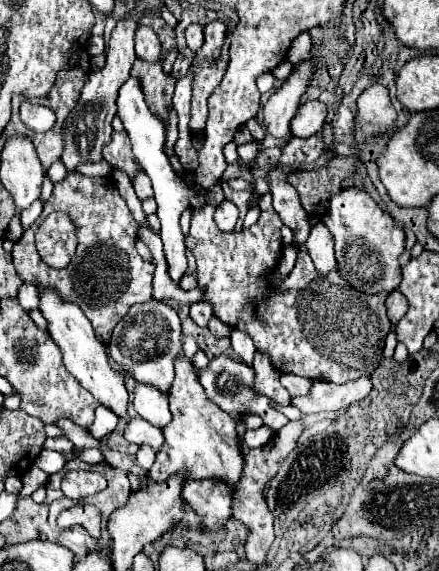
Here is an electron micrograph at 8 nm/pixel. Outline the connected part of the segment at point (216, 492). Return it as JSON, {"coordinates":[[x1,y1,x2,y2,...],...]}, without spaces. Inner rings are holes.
{"coordinates":[[185,480,181,498,185,504,193,508,201,524,209,530,225,528,225,524,231,518,231,502,233,502,231,488,227,488,219,480,207,480,207,482]]}

